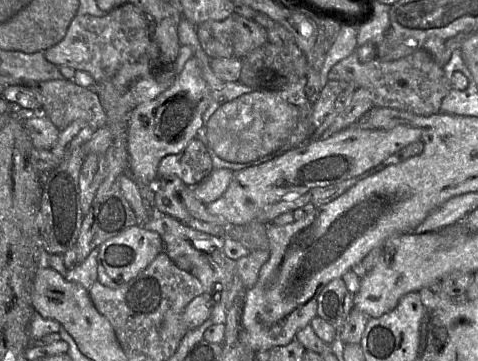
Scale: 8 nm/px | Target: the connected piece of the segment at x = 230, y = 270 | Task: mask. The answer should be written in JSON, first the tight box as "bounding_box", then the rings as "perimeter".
{"bounding_box":[142,215,247,324],"perimeter":[[[157,215],[154,219],[153,219],[153,216],[149,216],[148,220],[151,220],[149,222],[146,222],[142,227],[148,231],[154,231],[154,232],[157,232],[162,241],[163,241],[163,244],[164,244],[164,250],[166,252],[166,254],[169,256],[169,258],[175,262],[175,260],[177,259],[177,257],[179,256],[186,256],[189,261],[191,262],[191,271],[190,273],[195,276],[202,284],[203,286],[203,289],[204,289],[204,293],[207,293],[207,294],[210,294],[213,296],[213,301],[214,301],[214,304],[213,304],[213,307],[212,307],[212,310],[211,310],[211,314],[210,314],[210,320],[212,321],[213,324],[225,324],[226,322],[226,317],[227,317],[227,312],[229,310],[229,308],[235,303],[237,302],[238,300],[242,302],[242,313],[243,313],[243,305],[245,303],[245,292],[247,289],[245,289],[242,281],[241,281],[241,278],[237,272],[237,266],[236,266],[236,260],[233,260],[233,259],[230,259],[224,252],[224,238],[222,237],[217,237],[217,236],[214,236],[214,235],[210,235],[210,234],[207,234],[207,233],[204,233],[204,232],[200,232],[198,230],[195,230],[191,227],[188,227],[186,225],[184,225],[182,222],[180,222],[179,220],[177,220],[176,218],[173,218],[169,215]]]}

